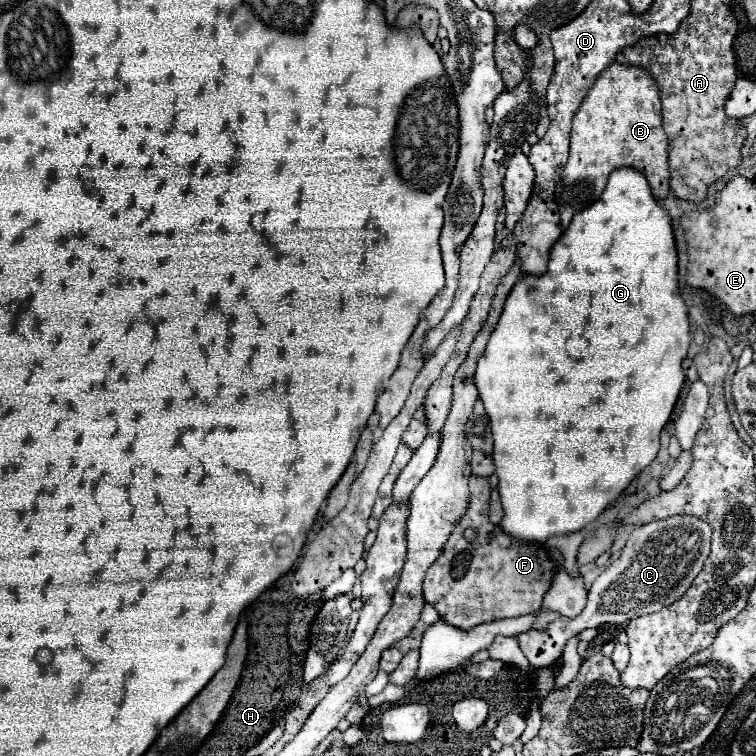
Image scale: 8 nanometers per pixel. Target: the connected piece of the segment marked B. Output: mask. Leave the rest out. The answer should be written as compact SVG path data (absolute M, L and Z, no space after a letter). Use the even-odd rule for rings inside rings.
M612 63L586 95L572 123L570 157L556 185L560 225L566 231L574 213L586 209L600 197L608 175L616 167L634 167L646 175L652 195L664 201L668 195L668 139L662 129L660 91L654 79L632 65Z

